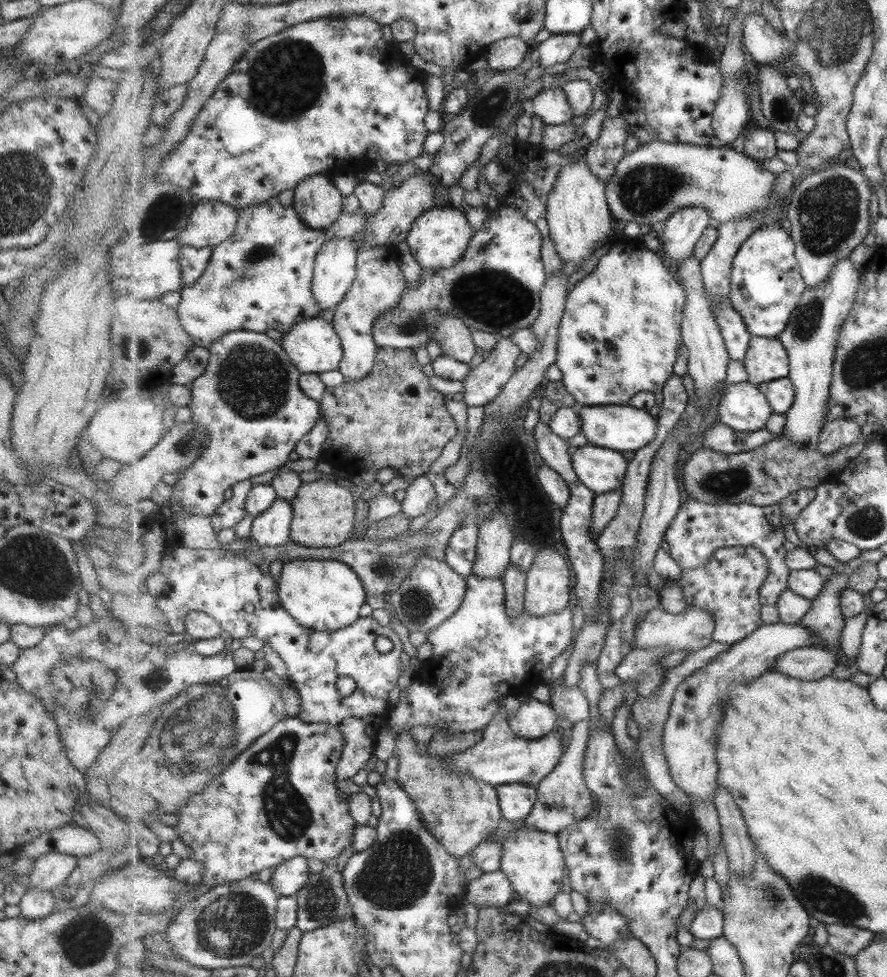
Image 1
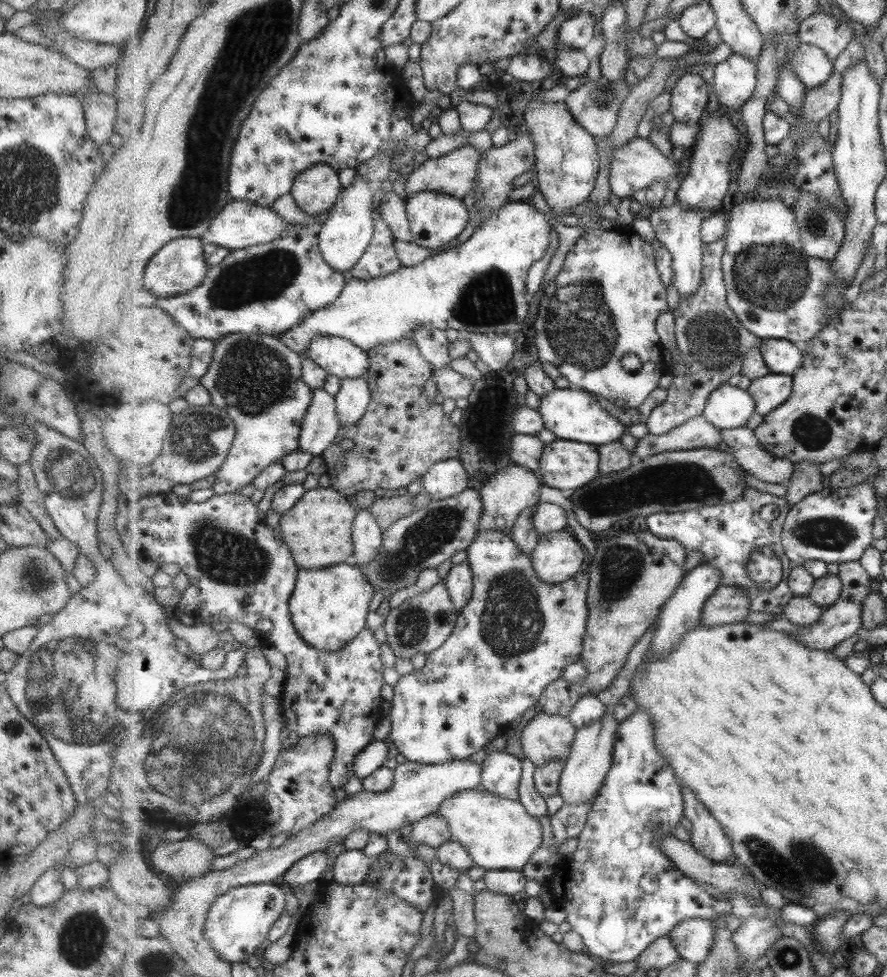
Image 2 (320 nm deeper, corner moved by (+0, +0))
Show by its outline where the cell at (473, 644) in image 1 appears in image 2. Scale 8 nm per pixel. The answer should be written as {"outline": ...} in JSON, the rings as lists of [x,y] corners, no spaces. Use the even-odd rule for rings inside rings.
{"outline":[[[496,530],[495,532],[481,531],[475,538],[471,547],[467,549],[469,564],[474,574],[474,592],[471,602],[459,614],[458,623],[447,639],[444,646],[439,650],[427,656],[426,665],[422,669],[415,669],[409,675],[400,678],[397,686],[393,687],[394,696],[392,703],[394,704],[391,718],[391,732],[387,739],[391,740],[396,748],[403,756],[406,756],[411,762],[421,764],[445,764],[455,759],[467,760],[471,754],[475,754],[481,748],[485,748],[491,740],[503,735],[509,730],[511,722],[519,720],[527,710],[531,710],[533,706],[537,706],[538,700],[543,696],[544,690],[552,682],[558,681],[563,674],[565,666],[579,661],[583,653],[583,643],[588,627],[589,607],[587,606],[589,578],[587,571],[580,570],[577,576],[569,582],[557,584],[545,584],[539,576],[536,568],[533,566],[532,556],[525,554],[510,534],[505,531]]]}

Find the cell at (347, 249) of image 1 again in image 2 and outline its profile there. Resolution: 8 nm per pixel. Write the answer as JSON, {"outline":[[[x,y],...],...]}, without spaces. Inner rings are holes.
{"outline":[[[356,175],[330,210],[329,218],[324,222],[318,237],[325,260],[334,269],[341,272],[352,270],[368,250],[376,231],[378,212],[373,211],[373,200],[378,200],[378,195],[378,184],[371,184],[363,176]]]}

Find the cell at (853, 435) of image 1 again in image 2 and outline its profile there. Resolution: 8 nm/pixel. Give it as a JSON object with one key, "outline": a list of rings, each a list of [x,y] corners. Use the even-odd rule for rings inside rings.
{"outline":[[[798,462],[794,464],[796,471],[793,478],[787,486],[785,495],[789,508],[805,500],[810,494],[825,490],[827,485],[824,484],[824,475],[821,474],[818,463],[815,462]]]}

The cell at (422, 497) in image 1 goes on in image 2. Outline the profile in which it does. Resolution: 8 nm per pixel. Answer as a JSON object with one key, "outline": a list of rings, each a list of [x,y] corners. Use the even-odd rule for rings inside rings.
{"outline":[[[459,458],[440,460],[421,480],[424,490],[437,501],[457,496],[471,486],[468,468]]]}

